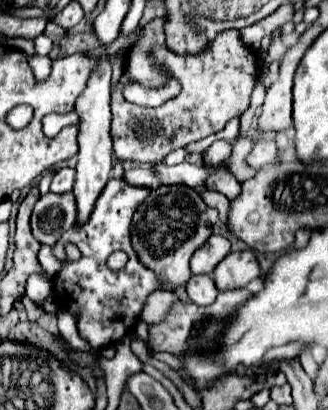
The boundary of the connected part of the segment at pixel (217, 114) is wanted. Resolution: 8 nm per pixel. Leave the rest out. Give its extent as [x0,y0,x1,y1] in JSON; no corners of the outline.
[111,18,257,164]

